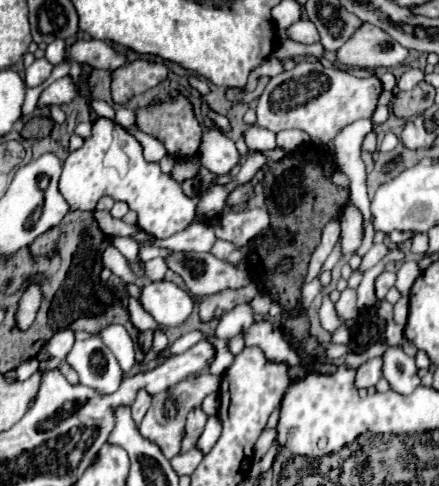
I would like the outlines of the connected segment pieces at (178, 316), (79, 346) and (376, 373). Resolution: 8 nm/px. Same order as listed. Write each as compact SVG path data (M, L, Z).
M150 282L142 290L142 304L156 322L166 326L180 326L194 310L192 296L174 282Z
M100 338L78 340L66 360L78 372L80 384L94 388L98 394L114 394L122 384L122 368Z
M380 356L368 360L366 364L362 364L362 366L356 370L354 386L356 386L358 390L360 390L360 388L372 388L372 386L382 378L380 368L382 368L382 364L380 364Z

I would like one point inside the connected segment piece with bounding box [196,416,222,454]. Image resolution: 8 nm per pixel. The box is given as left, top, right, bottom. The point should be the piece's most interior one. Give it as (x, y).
(211, 433)

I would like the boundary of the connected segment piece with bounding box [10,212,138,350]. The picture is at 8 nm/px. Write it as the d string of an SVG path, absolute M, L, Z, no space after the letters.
M70 212L66 218L66 222L60 224L54 232L46 232L40 240L36 240L36 244L32 244L32 252L36 256L48 256L54 248L60 254L60 268L52 278L46 278L42 282L42 306L40 312L36 316L34 326L28 330L28 334L16 332L10 336L10 344L14 346L14 342L26 342L26 344L40 344L42 346L58 332L64 328L70 328L74 332L96 332L108 324L122 324L132 340L138 346L138 328L130 322L130 314L128 314L128 292L124 288L124 284L120 286L120 294L114 288L102 286L100 284L100 272L102 272L102 252L112 246L112 238L108 238L96 218L94 212Z

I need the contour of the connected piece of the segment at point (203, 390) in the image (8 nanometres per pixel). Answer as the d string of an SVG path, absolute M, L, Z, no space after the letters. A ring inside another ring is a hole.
M202 372L194 378L182 380L178 384L174 384L172 388L160 392L154 396L150 410L146 412L142 424L140 424L140 434L152 442L156 442L160 446L160 450L164 452L166 458L174 458L180 452L180 440L184 434L184 424L186 424L186 414L190 410L196 410L202 406L202 400L208 394L214 394L220 388L220 374L210 374L210 372Z

